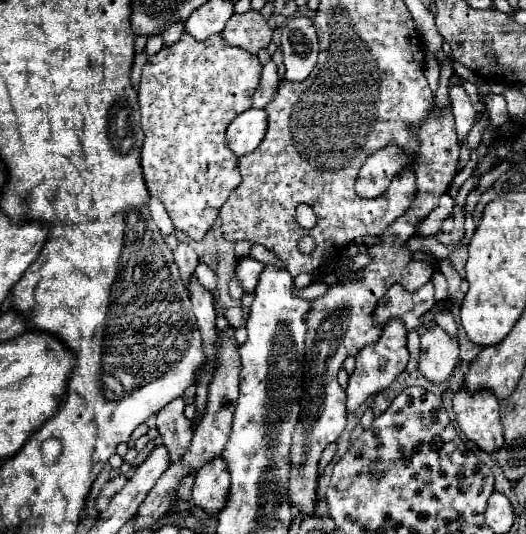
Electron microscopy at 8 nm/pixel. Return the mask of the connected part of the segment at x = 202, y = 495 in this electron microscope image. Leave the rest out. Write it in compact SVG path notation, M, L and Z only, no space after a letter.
M215 457L213 461L205 463L195 475L193 503L201 507L207 515L217 517L227 503L229 485L231 485L231 477L227 465L221 457Z

